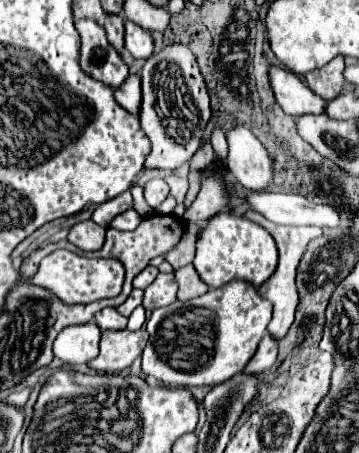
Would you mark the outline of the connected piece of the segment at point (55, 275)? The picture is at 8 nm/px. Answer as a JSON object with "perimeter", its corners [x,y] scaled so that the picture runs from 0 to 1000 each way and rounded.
{"perimeter":[[[153,552],[117,572],[89,623],[139,636],[189,671],[240,671],[279,658],[312,658],[340,640],[345,583],[323,570],[245,570],[189,552]]]}

